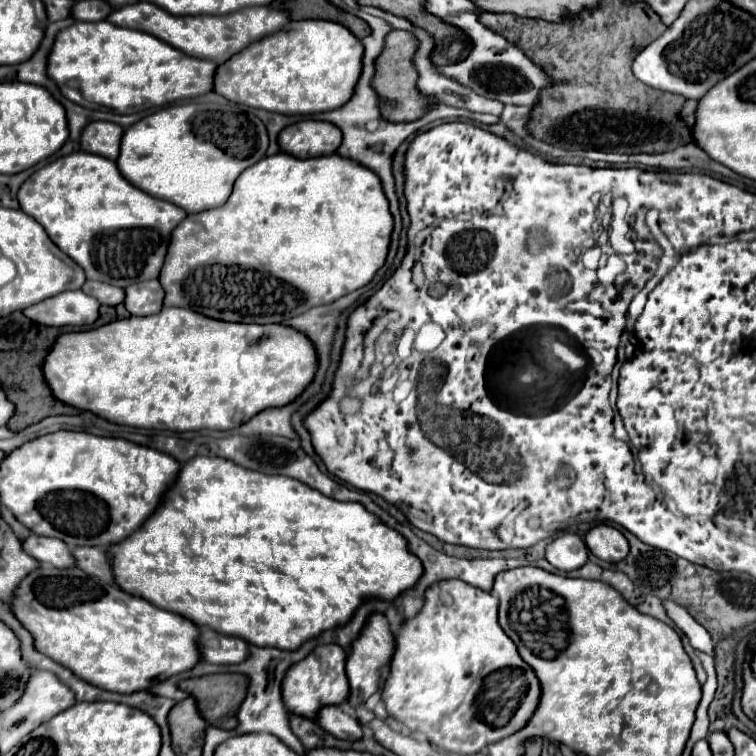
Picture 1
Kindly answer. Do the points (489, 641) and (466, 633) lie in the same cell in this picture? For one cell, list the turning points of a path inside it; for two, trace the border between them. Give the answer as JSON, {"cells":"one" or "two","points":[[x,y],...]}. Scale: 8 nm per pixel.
{"cells":"one","points":[[475,642]]}

